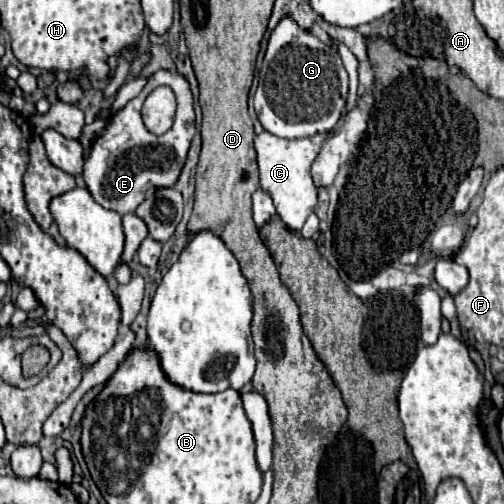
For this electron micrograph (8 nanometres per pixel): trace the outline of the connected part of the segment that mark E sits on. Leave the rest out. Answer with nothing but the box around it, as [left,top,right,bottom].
[83,70,195,216]

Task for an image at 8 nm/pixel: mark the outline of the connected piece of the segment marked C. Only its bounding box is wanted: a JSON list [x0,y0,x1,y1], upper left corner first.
[255,132,327,232]

